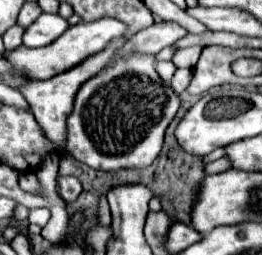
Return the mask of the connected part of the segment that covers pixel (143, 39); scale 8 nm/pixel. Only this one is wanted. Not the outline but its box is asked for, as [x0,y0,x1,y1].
[118,20,188,56]

